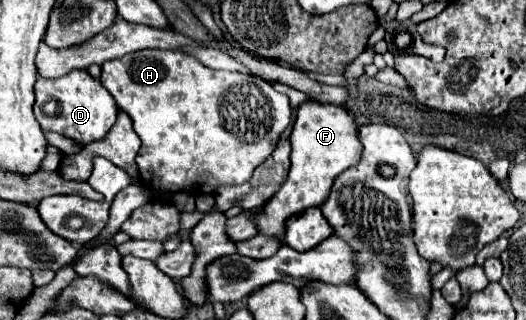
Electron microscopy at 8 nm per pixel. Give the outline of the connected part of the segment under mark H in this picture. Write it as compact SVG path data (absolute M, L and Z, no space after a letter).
M137 50L123 58L107 60L103 64L101 84L133 120L133 128L143 142L137 156L139 176L143 186L157 192L189 192L201 196L215 194L223 184L245 184L251 180L253 170L275 150L281 132L291 122L291 104L287 96L275 92L267 80L207 68L185 52Z

